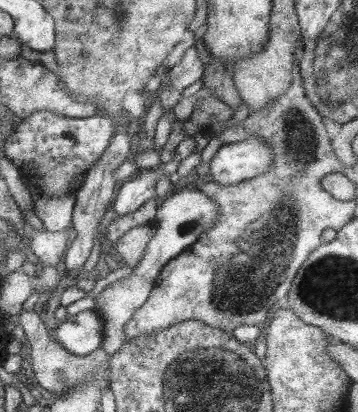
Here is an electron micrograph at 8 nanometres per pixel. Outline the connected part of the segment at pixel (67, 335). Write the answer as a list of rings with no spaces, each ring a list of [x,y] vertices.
[[[93,309],[81,311],[54,328],[55,341],[71,355],[83,357],[95,351],[103,338],[103,321]]]

